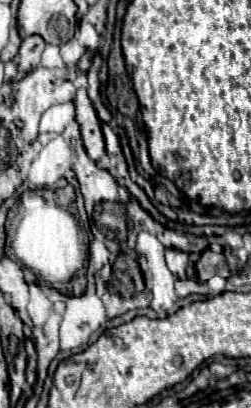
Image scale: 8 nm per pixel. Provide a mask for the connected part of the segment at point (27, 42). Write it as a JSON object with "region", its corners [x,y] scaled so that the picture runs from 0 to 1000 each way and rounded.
{"region":[[[108,88],[84,103],[84,123],[76,123],[76,176],[92,181],[131,176],[163,152],[163,127],[179,113],[187,108],[163,88]]]}

